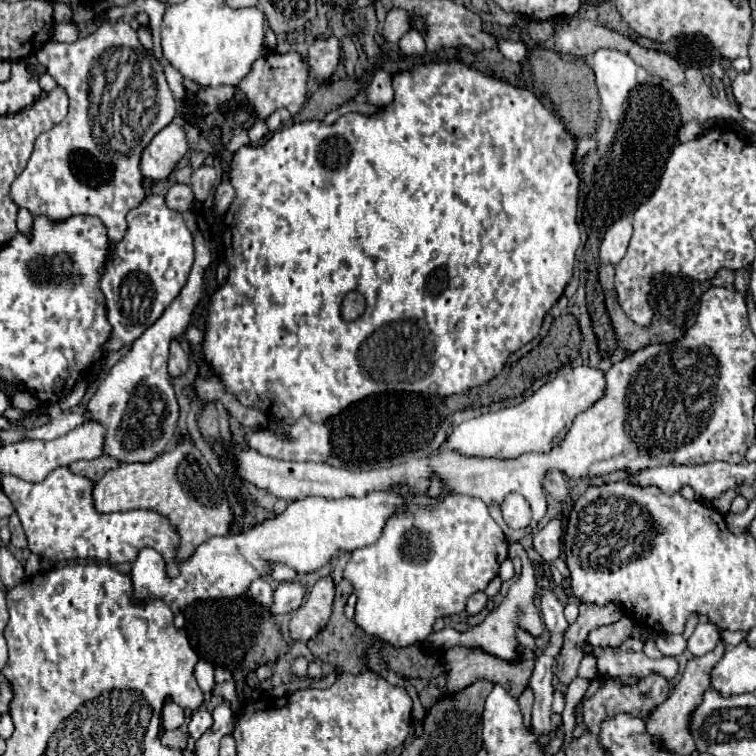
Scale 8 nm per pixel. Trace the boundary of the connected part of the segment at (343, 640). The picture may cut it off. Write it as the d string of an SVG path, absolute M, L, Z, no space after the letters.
M342 579L338 585L336 585L336 599L334 599L334 611L332 611L332 615L330 615L330 621L328 621L328 625L316 635L316 637L312 637L310 641L308 641L308 649L312 651L312 655L314 657L318 657L318 659L322 659L322 661L326 661L326 663L330 663L330 665L334 665L334 667L338 667L340 671L350 671L350 673L360 673L360 671L364 671L366 667L362 665L362 661L360 661L360 657L362 657L362 651L364 651L364 647L366 647L366 643L368 643L368 637L360 637L360 629L358 627L354 627L356 623L354 621L350 621L350 619L346 619L346 615L344 615L344 605L346 605L346 599L348 599L348 595L352 595L352 583L348 581L348 579Z

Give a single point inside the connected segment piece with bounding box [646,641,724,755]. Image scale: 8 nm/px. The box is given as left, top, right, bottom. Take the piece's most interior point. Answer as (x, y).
(669, 722)

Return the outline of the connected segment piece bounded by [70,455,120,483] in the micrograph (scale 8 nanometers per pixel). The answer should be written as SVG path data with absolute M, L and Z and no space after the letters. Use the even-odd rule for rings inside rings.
M102 455L102 457L92 459L92 461L74 461L74 463L70 465L70 469L72 469L74 473L82 473L82 475L86 475L90 481L98 483L98 481L104 477L106 471L116 469L118 465L120 465L120 461L116 461L114 457Z

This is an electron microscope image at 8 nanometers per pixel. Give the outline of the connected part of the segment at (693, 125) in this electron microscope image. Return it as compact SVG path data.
M690 121L690 123L686 123L682 129L680 129L680 133L678 133L678 139L680 139L680 143L688 143L688 141L694 141L694 139L698 139L702 135L702 129L700 129L700 125L696 123L696 121Z

